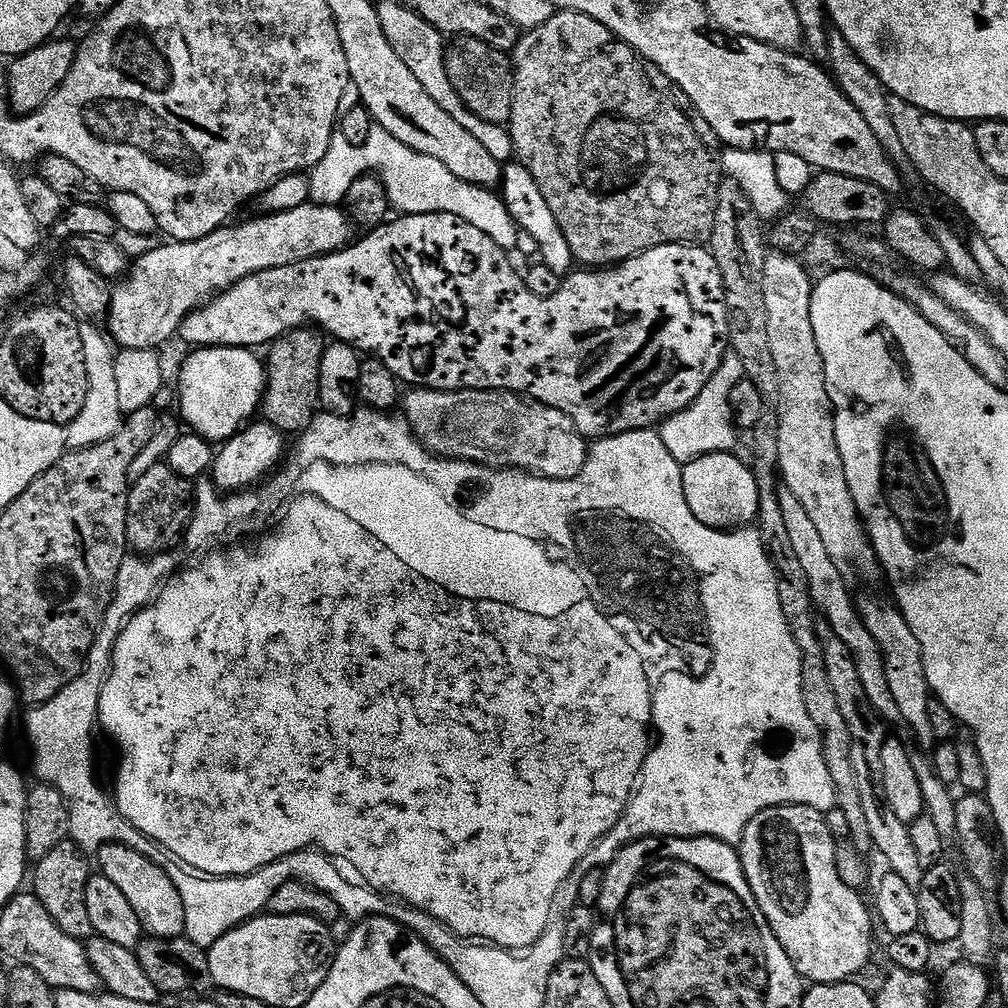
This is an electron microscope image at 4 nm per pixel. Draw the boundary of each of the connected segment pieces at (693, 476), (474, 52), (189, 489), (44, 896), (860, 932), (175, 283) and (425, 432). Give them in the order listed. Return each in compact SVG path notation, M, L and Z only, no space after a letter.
M715 452L699 456L683 465L682 486L694 518L708 528L740 530L751 525L758 514L758 486L751 467L732 452Z
M469 36L455 37L445 49L446 74L468 109L491 124L507 125L512 113L513 72L509 55Z
M167 462L146 469L137 480L135 477L128 489L126 534L129 549L136 554L167 553L175 549L192 520L193 489L193 481L175 472Z
M71 839L63 840L46 858L42 858L35 865L36 888L34 894L46 906L46 910L59 928L70 938L81 942L87 942L94 935L90 922L89 911L86 908L86 888L90 877L88 870L89 857L81 852L78 845L73 844Z
M783 804L777 808L767 808L759 812L746 826L744 836L740 839L738 845L740 861L746 874L746 882L750 882L750 890L754 894L762 914L766 914L766 922L770 922L770 930L774 930L778 942L782 942L782 950L786 950L790 962L794 962L801 981L807 982L809 985L842 984L851 981L853 978L859 977L856 975L867 966L868 959L872 956L872 920L874 924L874 912L869 905L868 908L864 905L864 900L860 897L863 895L857 889L846 886L846 882L842 882L836 865L837 843L837 837L833 836L831 830L828 829L825 813L814 810L805 804Z
M309 202L294 210L260 214L257 220L248 220L237 228L232 227L220 228L201 240L163 242L164 244L142 253L137 260L135 257L131 261L126 278L121 279L112 289L112 305L106 317L106 325L108 324L109 328L107 331L121 349L159 349L161 347L159 344L166 343L171 336L175 337L179 333L182 322L189 314L196 311L201 304L211 300L213 296L242 282L242 278L271 268L312 260L315 256L326 256L329 252L339 252L340 249L348 247L353 239L354 224L343 207Z
M413 387L412 392L403 397L402 409L408 425L416 439L429 452L447 457L449 460L469 460L472 463L486 464L494 468L518 468L534 476L545 476L551 480L569 480L582 470L590 447L586 437L577 430L574 422L562 410L554 406L539 404L519 392L499 390L454 390L443 392L437 388Z

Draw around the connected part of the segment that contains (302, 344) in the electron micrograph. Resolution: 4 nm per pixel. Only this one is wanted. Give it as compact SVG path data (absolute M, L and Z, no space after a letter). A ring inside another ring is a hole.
M305 326L273 340L266 355L266 387L262 401L262 416L282 433L303 433L322 400L324 349L326 340L315 327Z

